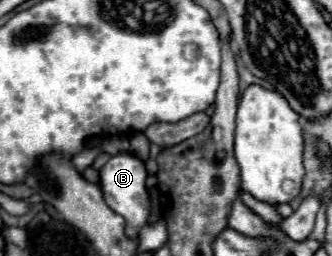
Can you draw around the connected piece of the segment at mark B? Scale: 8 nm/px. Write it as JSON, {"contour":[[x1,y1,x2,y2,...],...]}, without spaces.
{"contour":[[117,153,101,167,99,175,101,175,99,185,103,191,105,203,115,213,125,217,125,235,129,239,139,239,139,231,141,231,141,227,147,225,147,219,151,213,151,201,149,201,149,193,147,193,147,185,145,185,145,179,147,179,145,163,133,153]]}

